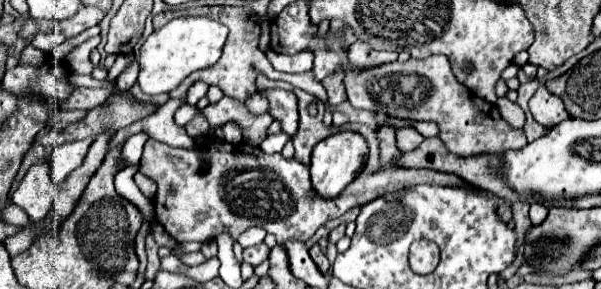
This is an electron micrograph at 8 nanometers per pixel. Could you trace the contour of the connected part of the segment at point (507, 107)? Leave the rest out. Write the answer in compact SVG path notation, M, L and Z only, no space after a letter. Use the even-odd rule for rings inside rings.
M501 97L501 99L497 101L497 107L499 107L501 117L503 117L507 123L517 125L517 129L521 129L521 127L525 125L525 111L523 111L517 103L509 101L507 97Z

